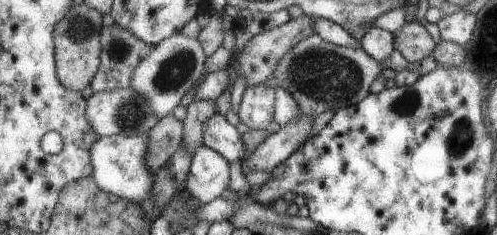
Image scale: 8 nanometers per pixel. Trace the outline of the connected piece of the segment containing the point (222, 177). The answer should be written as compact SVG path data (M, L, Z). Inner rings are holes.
M205 145L199 146L193 151L182 193L205 204L221 196L229 183L229 163L223 154Z

